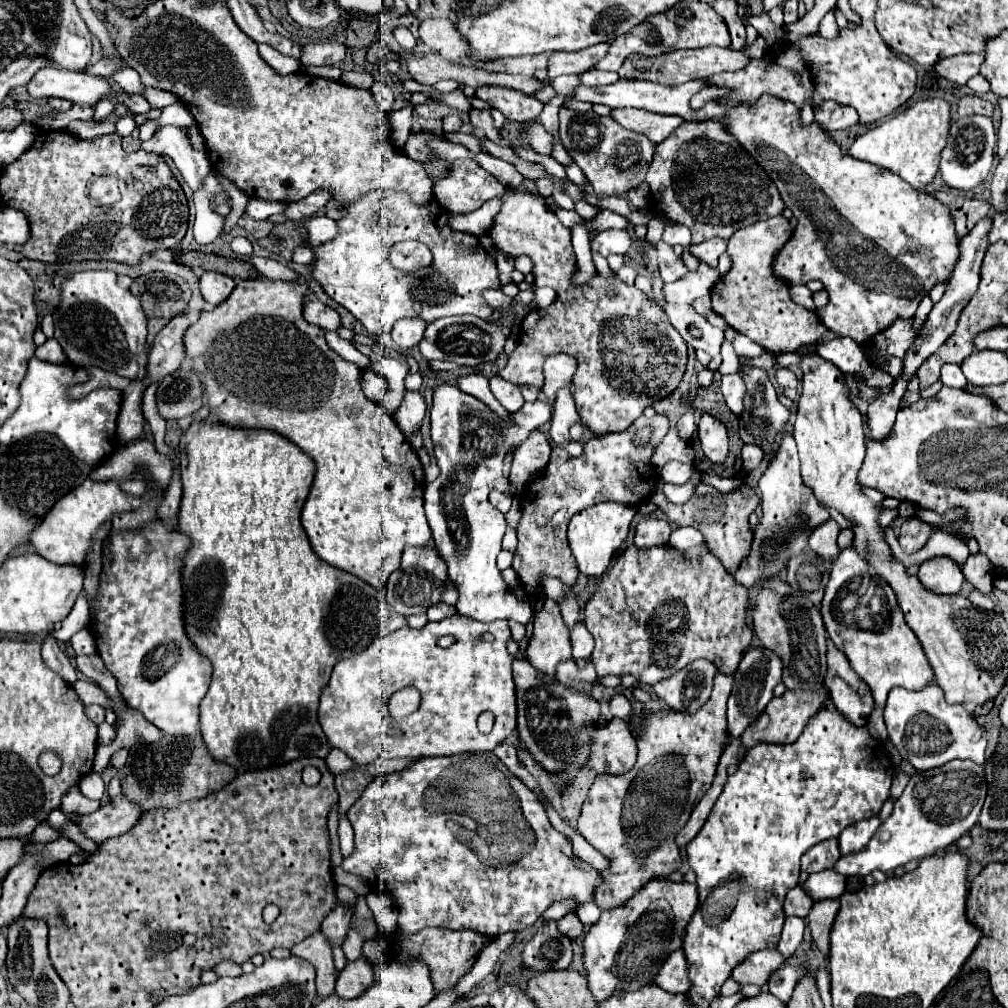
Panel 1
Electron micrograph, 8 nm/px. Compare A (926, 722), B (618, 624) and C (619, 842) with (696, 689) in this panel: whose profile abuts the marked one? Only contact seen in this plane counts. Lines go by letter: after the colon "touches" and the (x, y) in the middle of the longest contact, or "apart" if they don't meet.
A: apart
B: touches (688, 664)
C: touches (698, 708)

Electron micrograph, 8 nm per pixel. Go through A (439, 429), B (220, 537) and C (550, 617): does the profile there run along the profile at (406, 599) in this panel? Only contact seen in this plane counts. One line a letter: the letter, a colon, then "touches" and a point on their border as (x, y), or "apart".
A: touches (443, 560)
B: touches (392, 607)
C: apart

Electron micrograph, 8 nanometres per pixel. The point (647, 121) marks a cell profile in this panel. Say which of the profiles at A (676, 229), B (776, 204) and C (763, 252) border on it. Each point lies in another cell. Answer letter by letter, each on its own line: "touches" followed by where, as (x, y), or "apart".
A: apart
B: touches (669, 135)
C: apart

